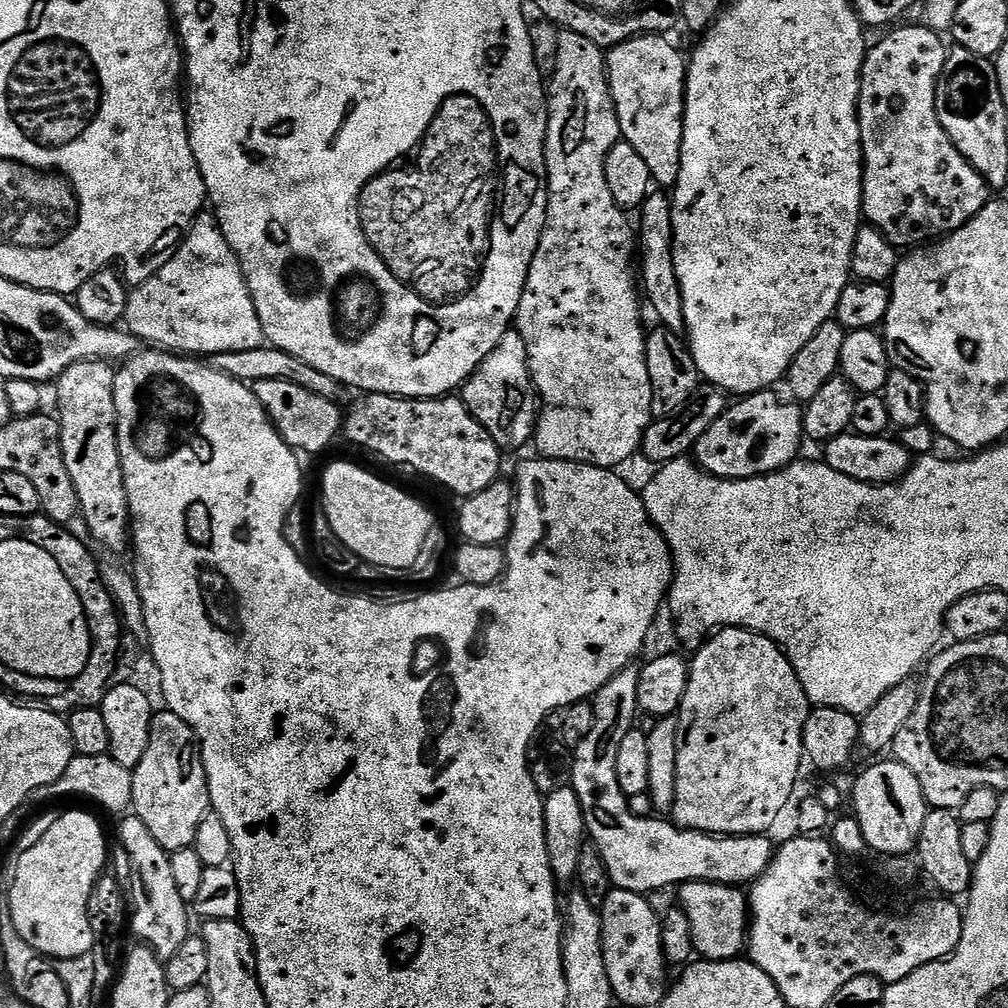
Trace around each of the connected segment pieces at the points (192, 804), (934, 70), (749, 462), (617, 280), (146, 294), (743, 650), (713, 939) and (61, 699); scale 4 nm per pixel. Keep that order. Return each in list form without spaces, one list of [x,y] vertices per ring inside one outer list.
[[[167,711],[153,715],[150,742],[142,762],[131,769],[131,811],[171,854],[191,848],[198,834],[198,822],[209,812],[208,779],[200,757],[200,746],[192,727],[178,714]]]
[[[904,26],[893,27],[889,31],[893,31],[889,36],[882,37],[877,44],[873,43],[869,47],[868,54],[864,58],[862,74],[860,75],[858,118],[860,119],[860,133],[862,134],[860,145],[864,151],[864,210],[862,216],[871,227],[877,228],[897,250],[912,250],[917,246],[927,245],[937,238],[948,236],[962,226],[966,226],[966,222],[970,222],[970,218],[974,218],[974,214],[978,214],[978,210],[982,210],[982,206],[988,203],[990,189],[986,181],[978,174],[978,170],[974,170],[974,166],[970,166],[970,162],[966,162],[966,158],[958,150],[958,146],[954,146],[954,142],[948,137],[942,122],[938,118],[936,87],[940,81],[942,70],[948,61],[950,51],[949,45],[944,45],[945,37],[941,33],[934,32],[931,28],[923,26],[917,26],[917,28],[900,27]]]
[[[765,390],[752,396],[737,399],[712,423],[710,430],[698,438],[694,449],[694,459],[703,471],[720,480],[749,480],[755,476],[768,476],[788,467],[799,454],[799,444],[804,439],[804,409],[791,399],[779,400],[775,391]]]
[[[561,31],[558,38],[558,66],[550,77],[546,88],[548,98],[548,133],[544,143],[544,157],[548,171],[548,209],[544,219],[544,229],[538,242],[538,250],[532,259],[530,274],[526,278],[524,293],[516,311],[515,331],[520,333],[526,342],[528,365],[532,371],[532,382],[538,393],[538,419],[534,433],[534,445],[545,460],[569,460],[575,464],[589,464],[595,468],[615,469],[616,464],[624,464],[632,455],[641,451],[646,430],[653,422],[652,387],[650,386],[650,370],[646,366],[646,327],[640,317],[642,308],[642,292],[638,287],[638,272],[634,267],[634,228],[628,225],[625,209],[614,202],[614,194],[610,194],[610,186],[606,186],[606,158],[615,144],[621,143],[620,123],[616,107],[612,101],[612,91],[608,88],[606,56],[600,45],[590,42],[590,38],[582,38],[582,34]]]
[[[205,210],[192,222],[183,240],[162,266],[146,282],[131,289],[124,315],[127,331],[141,342],[157,349],[193,358],[211,358],[234,350],[258,350],[265,347],[262,322],[258,322],[258,310],[254,310],[254,298],[246,286],[242,266],[230,250],[230,242],[216,224],[215,215]]]
[[[720,628],[715,634],[709,635],[695,649],[688,669],[688,685],[680,703],[678,719],[680,721],[680,737],[678,738],[678,786],[676,801],[670,813],[677,828],[688,828],[691,832],[707,832],[710,836],[759,836],[767,833],[773,825],[774,818],[781,813],[790,798],[795,778],[798,777],[798,764],[804,755],[804,727],[810,711],[806,698],[806,690],[802,690],[802,682],[788,661],[788,655],[780,645],[775,644],[770,637],[761,636],[748,628]]]
[[[695,880],[679,885],[679,907],[690,918],[690,930],[694,930],[694,946],[706,960],[734,960],[745,951],[746,933],[750,928],[750,908],[739,887],[727,884],[710,884],[707,880]]]
[[[74,564],[66,572],[68,579],[75,586],[75,592],[82,602],[83,613],[86,614],[87,626],[90,628],[92,656],[91,662],[86,666],[82,675],[78,675],[65,687],[62,694],[50,698],[46,702],[49,712],[63,716],[71,715],[78,709],[97,708],[104,701],[105,695],[113,683],[114,670],[120,652],[120,642],[124,635],[123,621],[113,602],[111,594],[105,589],[104,584],[93,582],[83,584],[86,580],[86,568],[82,564]]]

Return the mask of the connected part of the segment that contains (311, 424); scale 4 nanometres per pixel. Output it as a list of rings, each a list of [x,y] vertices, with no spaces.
[[[270,378],[269,380],[263,380],[257,384],[251,385],[251,390],[254,395],[258,398],[258,402],[262,402],[262,410],[266,410],[266,414],[270,418],[270,422],[278,430],[278,434],[284,439],[285,442],[291,446],[297,453],[305,454],[304,452],[309,452],[310,455],[316,456],[319,452],[324,452],[332,443],[336,440],[336,435],[339,437],[342,432],[342,408],[340,412],[341,405],[335,400],[330,398],[322,398],[322,394],[314,394],[314,390],[305,390],[303,386],[294,386],[294,382],[282,382],[278,378]]]

